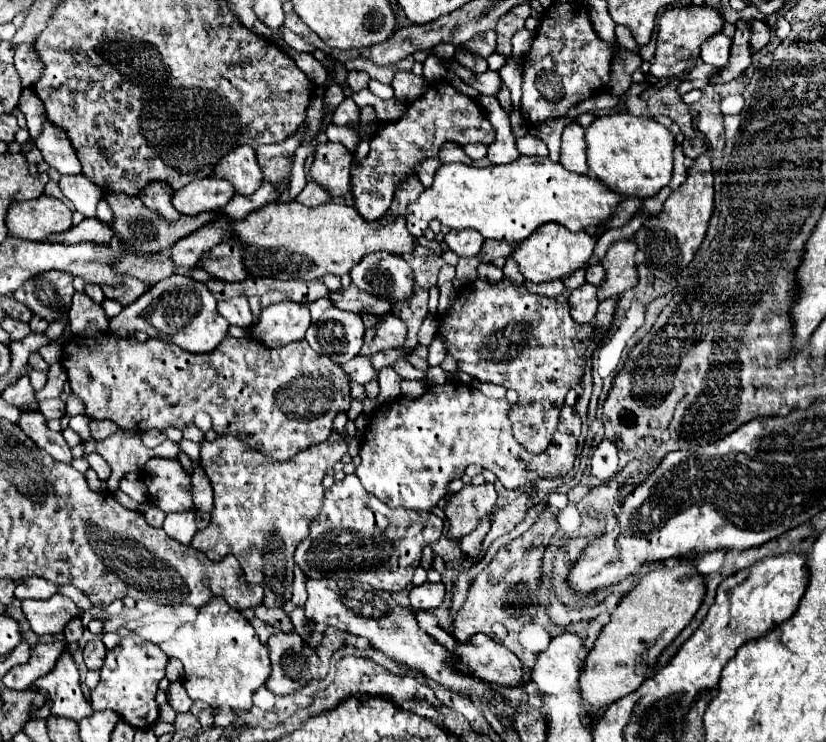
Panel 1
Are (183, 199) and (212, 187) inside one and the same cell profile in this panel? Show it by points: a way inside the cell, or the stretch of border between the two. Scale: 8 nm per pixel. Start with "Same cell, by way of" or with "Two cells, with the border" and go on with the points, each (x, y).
Same cell, by way of (196, 187)

